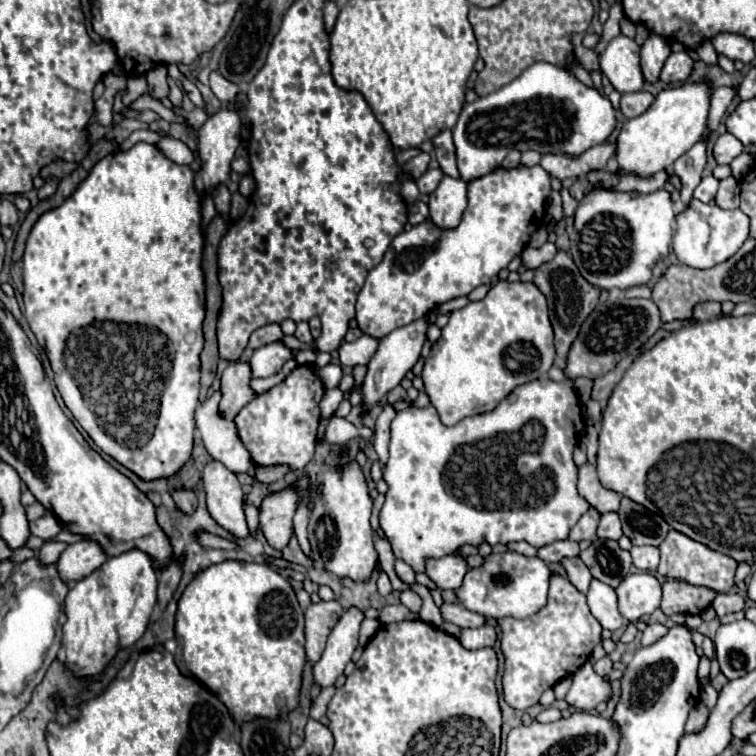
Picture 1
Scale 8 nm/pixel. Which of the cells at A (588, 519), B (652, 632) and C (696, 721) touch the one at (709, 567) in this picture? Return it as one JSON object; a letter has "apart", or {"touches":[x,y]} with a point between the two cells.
{"A":"apart","B":"apart","C":"apart"}

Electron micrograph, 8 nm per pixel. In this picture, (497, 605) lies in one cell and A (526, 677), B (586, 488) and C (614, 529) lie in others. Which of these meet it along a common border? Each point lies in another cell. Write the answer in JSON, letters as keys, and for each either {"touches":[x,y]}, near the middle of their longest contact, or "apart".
{"A":{"touches":[536,611]},"B":"apart","C":"apart"}

